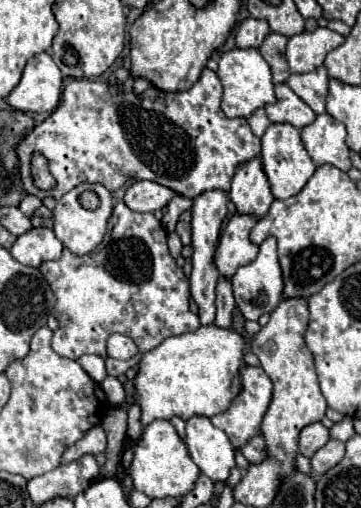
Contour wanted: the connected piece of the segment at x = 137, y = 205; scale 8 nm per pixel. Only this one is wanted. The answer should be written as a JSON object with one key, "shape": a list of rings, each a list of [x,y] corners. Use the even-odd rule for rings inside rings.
{"shape":[[[136,181],[132,183],[126,193],[124,193],[124,203],[126,207],[130,207],[132,211],[138,213],[152,213],[156,209],[162,209],[164,205],[168,205],[168,201],[174,197],[176,193],[164,185],[158,185],[154,181]]]}

